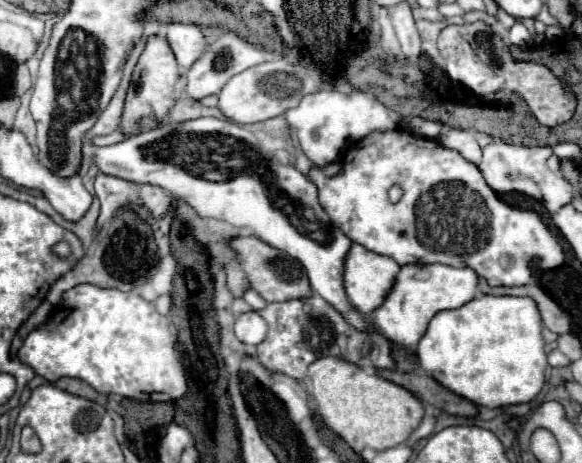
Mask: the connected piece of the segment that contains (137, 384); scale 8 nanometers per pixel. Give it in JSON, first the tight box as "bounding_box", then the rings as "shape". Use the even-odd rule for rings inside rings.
{"bounding_box":[17,285,187,401],"shape":[[[77,285],[63,295],[59,312],[51,312],[50,320],[37,331],[31,331],[19,349],[17,357],[35,369],[47,381],[61,377],[75,377],[89,383],[99,393],[115,393],[137,401],[175,401],[185,395],[187,379],[185,369],[173,349],[169,325],[155,305],[141,299],[135,291],[101,289],[93,285]]]}

